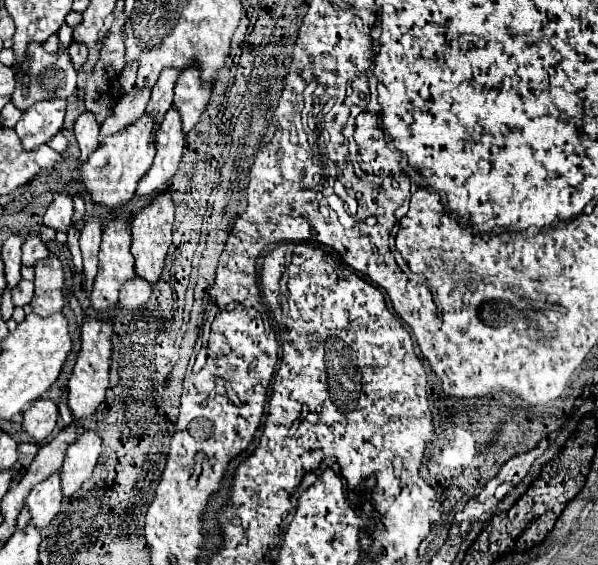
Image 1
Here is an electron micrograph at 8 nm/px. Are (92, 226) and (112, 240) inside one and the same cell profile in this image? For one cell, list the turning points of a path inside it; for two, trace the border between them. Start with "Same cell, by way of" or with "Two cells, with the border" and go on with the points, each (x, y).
Two cells, with the border (89, 297), (92, 295), (94, 280), (98, 273), (98, 254), (100, 244), (102, 241), (102, 228)

